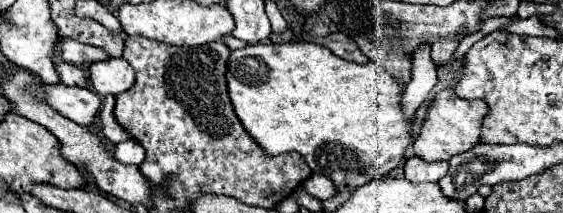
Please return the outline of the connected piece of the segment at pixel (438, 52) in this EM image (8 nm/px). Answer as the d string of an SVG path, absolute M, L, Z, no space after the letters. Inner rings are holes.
M458 34L454 38L438 38L438 40L434 40L432 42L432 60L434 60L434 64L438 66L438 64L448 62L452 58L454 50L458 48L458 44L462 42L462 38L464 38L464 34Z

